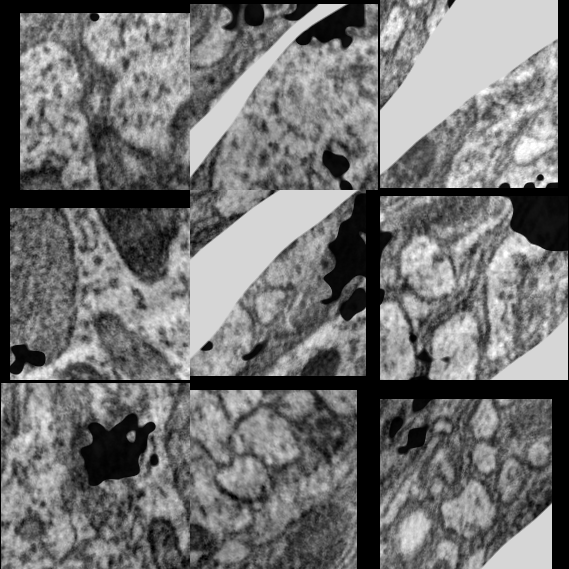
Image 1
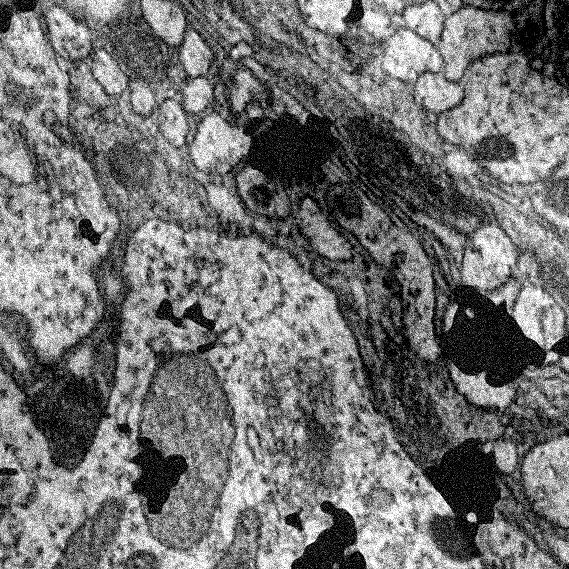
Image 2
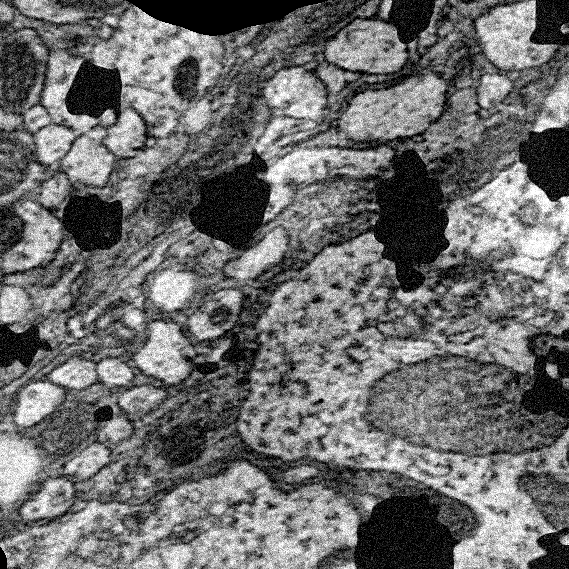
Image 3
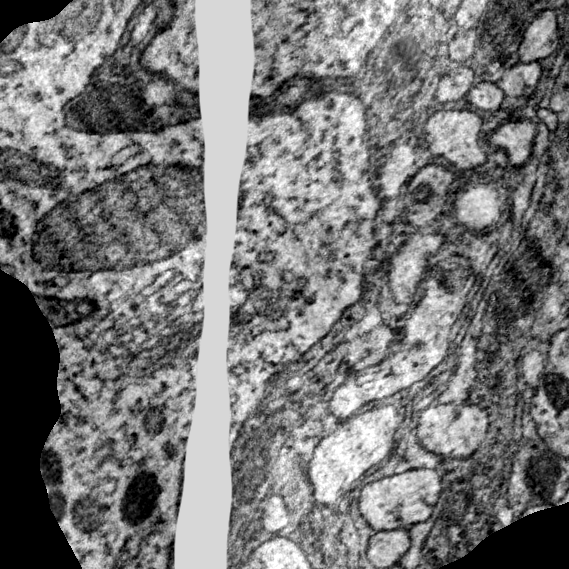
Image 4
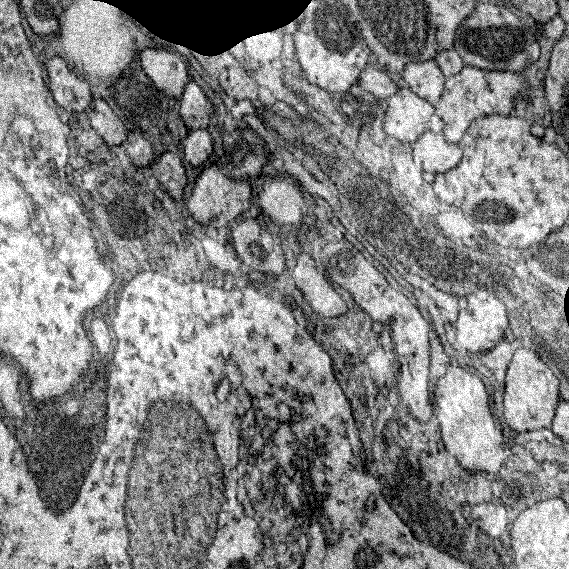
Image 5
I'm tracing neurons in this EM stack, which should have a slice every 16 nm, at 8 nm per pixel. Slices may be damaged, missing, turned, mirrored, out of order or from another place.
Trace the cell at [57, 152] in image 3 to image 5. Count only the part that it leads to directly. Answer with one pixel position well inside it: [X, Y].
[424, 77]

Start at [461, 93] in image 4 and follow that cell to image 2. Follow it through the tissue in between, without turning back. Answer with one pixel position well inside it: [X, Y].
[172, 122]

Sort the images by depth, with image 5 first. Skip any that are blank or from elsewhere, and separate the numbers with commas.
5, 3, 1, 2, 4

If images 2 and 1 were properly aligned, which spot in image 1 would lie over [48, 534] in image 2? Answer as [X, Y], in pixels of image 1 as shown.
[185, 353]

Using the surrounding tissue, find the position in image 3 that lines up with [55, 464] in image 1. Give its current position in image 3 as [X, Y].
[472, 247]

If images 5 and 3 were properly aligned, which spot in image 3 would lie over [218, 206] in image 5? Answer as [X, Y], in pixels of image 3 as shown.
[173, 353]

